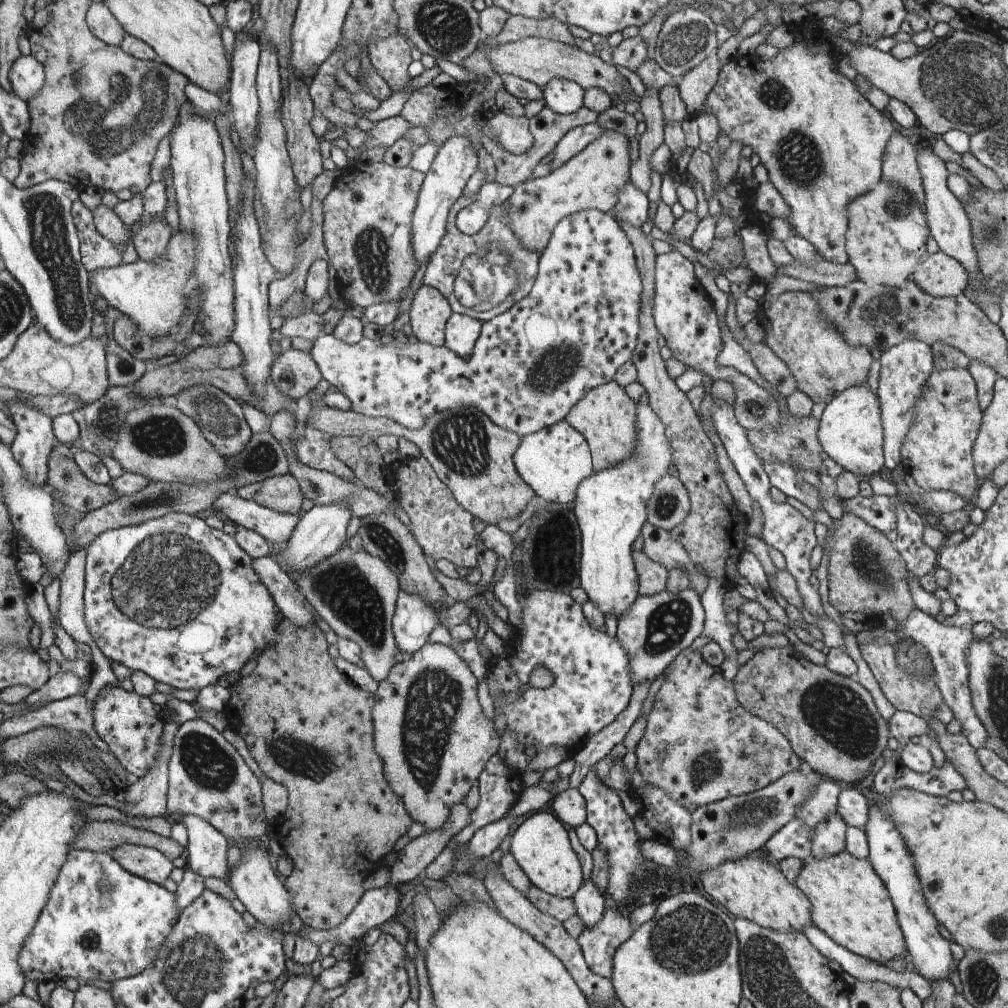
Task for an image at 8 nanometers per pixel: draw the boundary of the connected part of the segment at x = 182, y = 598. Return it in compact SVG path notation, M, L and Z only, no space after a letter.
M168 513L156 519L150 519L139 525L107 530L99 534L87 546L85 556L85 590L84 618L92 638L110 661L124 664L131 670L142 670L154 678L155 682L164 682L174 688L184 690L202 690L215 685L221 676L238 672L255 654L264 652L272 641L279 636L277 613L274 596L259 576L254 567L255 560L246 554L243 547L234 542L234 537L228 536L222 529L210 528L202 518L188 516L184 513Z

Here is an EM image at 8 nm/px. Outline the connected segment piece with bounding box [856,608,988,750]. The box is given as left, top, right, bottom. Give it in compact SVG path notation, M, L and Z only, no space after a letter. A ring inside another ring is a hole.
M920 609L912 610L912 614L908 614L906 624L900 630L886 630L883 627L872 629L867 635L857 633L856 642L858 646L863 643L878 642L878 644L892 644L897 645L903 640L913 640L922 644L928 655L930 662L934 666L934 673L936 674L936 683L940 689L943 701L952 710L953 718L961 723L961 733L967 736L968 742L972 748L980 750L986 747L986 740L988 740L988 732L978 718L976 711L973 708L971 700L971 692L968 680L968 664L966 664L966 650L973 642L974 636L972 632L973 626L948 626L937 621L933 616L928 616Z

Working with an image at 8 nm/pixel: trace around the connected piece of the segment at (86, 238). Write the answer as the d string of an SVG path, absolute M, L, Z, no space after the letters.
M79 200L71 206L71 214L82 239L84 266L88 272L120 266L123 252L96 230L92 212Z

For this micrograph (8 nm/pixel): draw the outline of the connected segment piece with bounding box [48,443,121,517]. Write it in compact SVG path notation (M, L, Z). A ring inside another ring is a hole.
M58 443L52 449L49 466L48 487L52 488L50 493L56 494L60 498L60 502L64 502L70 510L80 517L107 506L110 502L114 502L121 497L120 492L116 492L116 488L112 486L111 482L95 484L88 480L76 465L74 454L64 443Z

